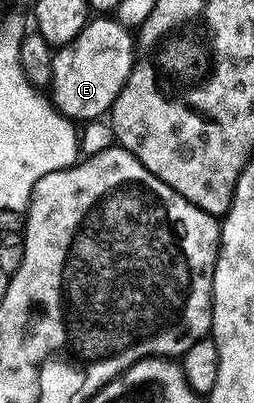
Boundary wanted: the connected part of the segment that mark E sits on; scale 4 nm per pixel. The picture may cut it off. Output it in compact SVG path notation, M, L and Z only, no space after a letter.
M95 16L69 44L53 54L49 97L60 114L79 124L99 120L110 111L135 63L135 43L124 23L111 16Z

